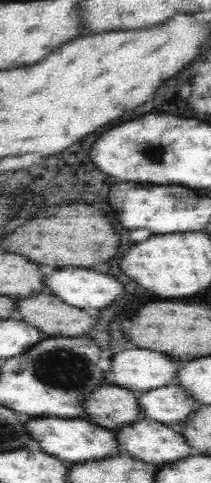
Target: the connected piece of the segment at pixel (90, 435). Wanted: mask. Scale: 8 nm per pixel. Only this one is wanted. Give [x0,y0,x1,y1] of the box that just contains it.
[23,417,118,464]

